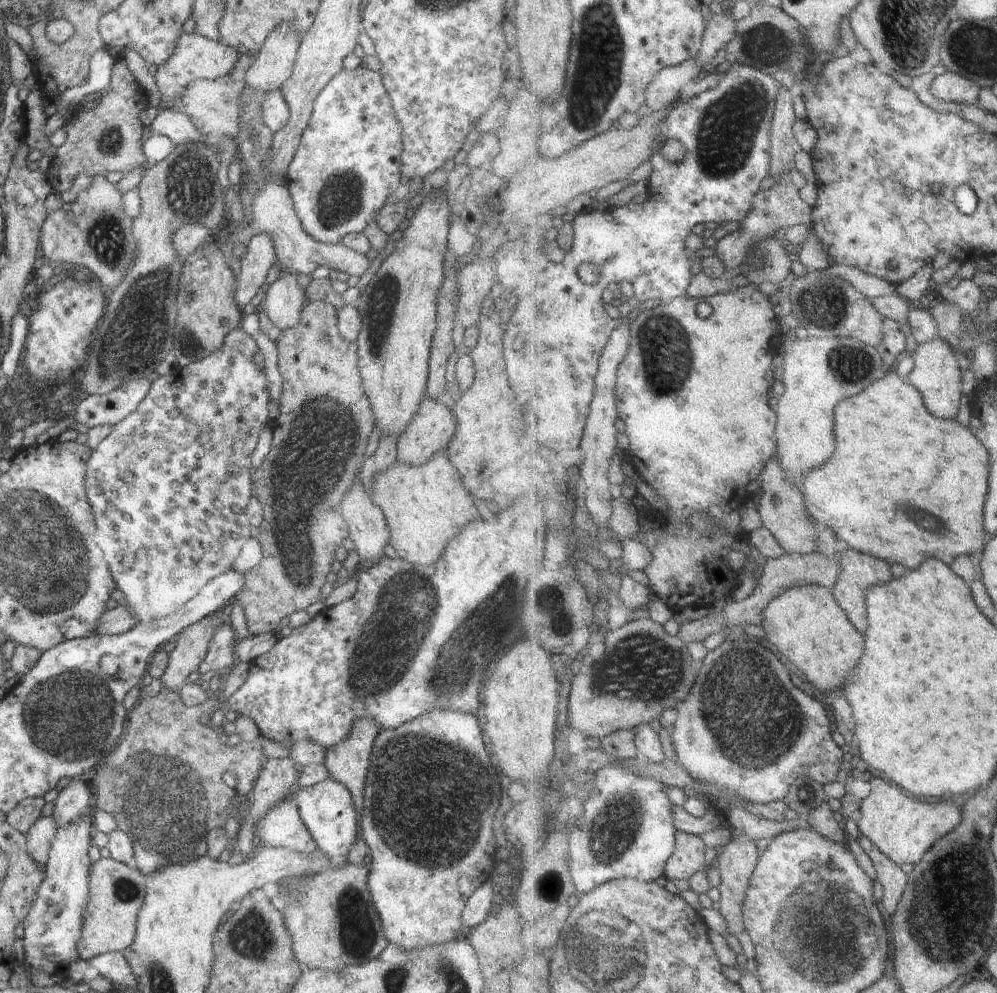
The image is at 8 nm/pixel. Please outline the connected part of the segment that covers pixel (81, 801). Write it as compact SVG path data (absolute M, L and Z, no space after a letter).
M81 781L72 782L59 792L54 803L54 813L51 818L58 828L80 819L91 805L91 785Z

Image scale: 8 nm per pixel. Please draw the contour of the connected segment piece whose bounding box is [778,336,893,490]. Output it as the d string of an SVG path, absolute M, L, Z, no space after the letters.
M827 337L810 338L810 340L800 340L794 344L794 350L788 354L786 362L786 394L780 400L778 414L780 414L780 436L779 456L782 468L786 468L786 476L790 478L798 487L804 490L806 476L828 464L834 454L836 454L836 408L842 398L858 396L866 388L870 388L876 378L886 378L893 368L884 366L884 356L878 347L869 346L865 341L858 338Z

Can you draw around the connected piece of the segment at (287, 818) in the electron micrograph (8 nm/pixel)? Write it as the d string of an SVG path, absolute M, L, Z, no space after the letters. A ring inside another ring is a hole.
M292 797L267 810L260 818L258 829L254 830L256 837L261 847L287 849L298 855L309 856L318 850Z

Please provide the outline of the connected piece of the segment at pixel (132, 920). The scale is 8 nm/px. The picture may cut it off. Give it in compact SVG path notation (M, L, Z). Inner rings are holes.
M101 858L89 868L89 904L86 906L78 955L84 961L110 952L122 953L134 942L136 918L146 899L146 876L138 869L110 858Z

